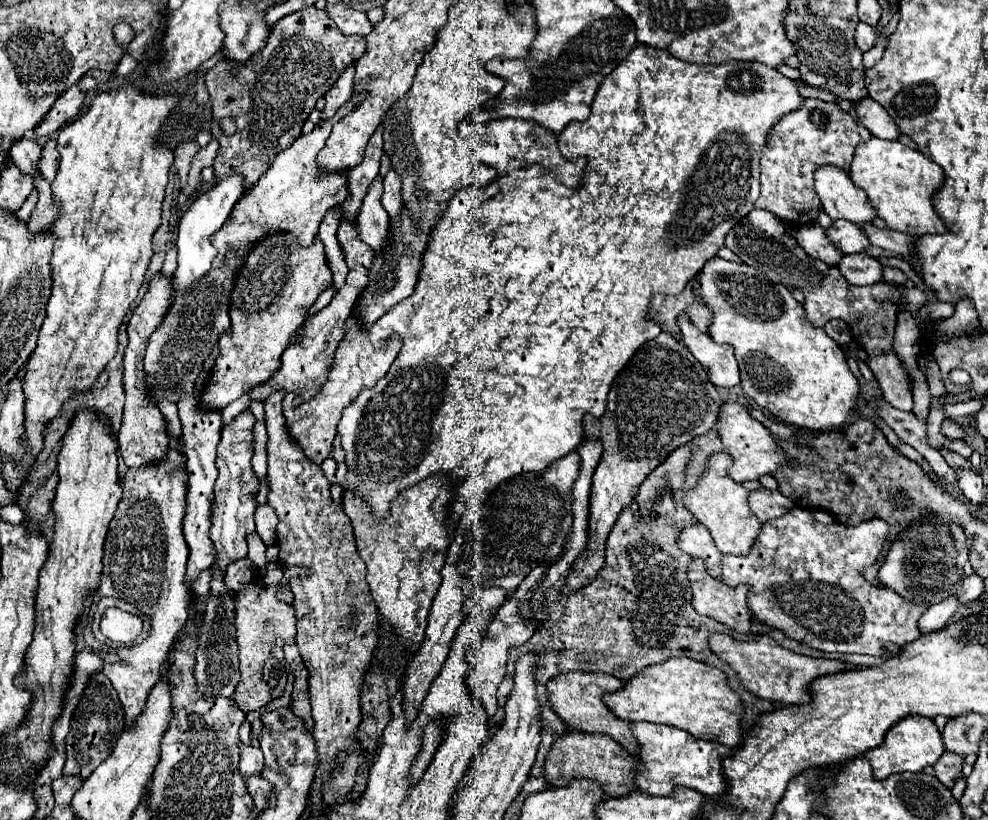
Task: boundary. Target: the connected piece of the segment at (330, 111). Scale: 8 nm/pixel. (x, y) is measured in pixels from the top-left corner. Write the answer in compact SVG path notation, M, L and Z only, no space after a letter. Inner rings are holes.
M354 63L348 65L348 69L340 75L340 79L336 81L336 85L324 95L326 99L326 109L322 111L322 119L328 119L332 117L350 97L352 97L352 91L354 91Z

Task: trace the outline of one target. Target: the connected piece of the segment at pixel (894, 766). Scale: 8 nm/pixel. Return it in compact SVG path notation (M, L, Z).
M910 715L908 719L902 719L896 723L884 737L884 743L878 745L876 749L868 751L864 757L870 761L874 777L876 779L886 779L892 773L904 773L904 771L922 771L928 765L934 765L942 753L944 753L944 741L942 733L934 725L934 721L922 717L922 715Z

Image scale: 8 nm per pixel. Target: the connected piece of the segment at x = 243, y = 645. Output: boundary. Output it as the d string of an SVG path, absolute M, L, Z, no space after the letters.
M254 577L240 591L234 593L234 603L236 603L234 627L236 627L236 643L240 651L240 683L236 687L234 699L244 713L262 709L274 699L276 689L270 687L270 683L264 679L264 671L268 665L266 661L272 657L272 649L276 647L284 649L284 645L296 641L296 611L292 603L278 599L282 585L284 583L264 585L260 577Z

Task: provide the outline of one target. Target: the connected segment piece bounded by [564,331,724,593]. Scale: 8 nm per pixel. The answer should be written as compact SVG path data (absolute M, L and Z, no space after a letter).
M662 331L656 339L644 343L630 359L630 363L624 365L624 369L614 379L610 393L608 393L608 407L606 413L596 419L592 415L584 415L584 437L600 437L604 443L604 451L600 457L600 463L594 471L592 479L592 491L590 491L590 529L588 529L588 545L584 553L576 559L572 565L572 571L568 575L568 587L564 587L564 593L572 593L584 585L588 585L600 567L604 565L604 551L606 551L606 539L610 535L610 527L616 523L618 515L630 507L640 483L644 477L654 471L676 447L692 441L694 437L700 437L708 433L718 415L720 407L724 405L722 395L718 389L708 381L708 375L704 367L690 355L688 347L676 339L674 335L668 335Z

